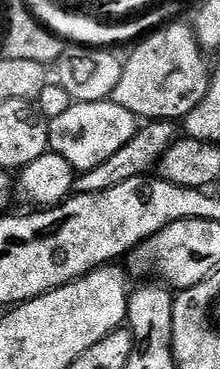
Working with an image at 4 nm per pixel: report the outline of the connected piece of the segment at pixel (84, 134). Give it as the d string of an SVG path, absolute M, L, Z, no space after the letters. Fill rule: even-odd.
M113 99L100 100L99 102L76 102L59 118L48 121L49 147L57 156L62 156L67 163L78 173L89 172L99 167L111 154L123 150L127 142L137 132L139 127L138 117L131 114L123 106L119 106Z

